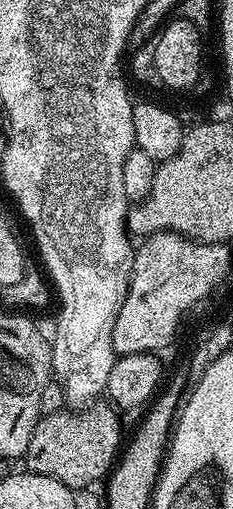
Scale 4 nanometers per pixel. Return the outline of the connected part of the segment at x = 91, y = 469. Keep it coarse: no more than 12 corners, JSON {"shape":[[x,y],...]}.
{"shape":[[109,403],[42,416],[25,471],[97,485],[124,444]]}

